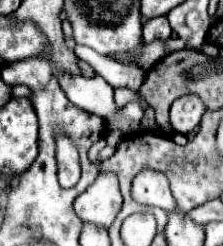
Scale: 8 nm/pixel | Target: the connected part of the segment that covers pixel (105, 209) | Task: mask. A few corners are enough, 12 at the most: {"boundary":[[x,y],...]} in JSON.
{"boundary":[[100,172],[74,202],[82,222],[110,228],[122,194],[114,174]]}

